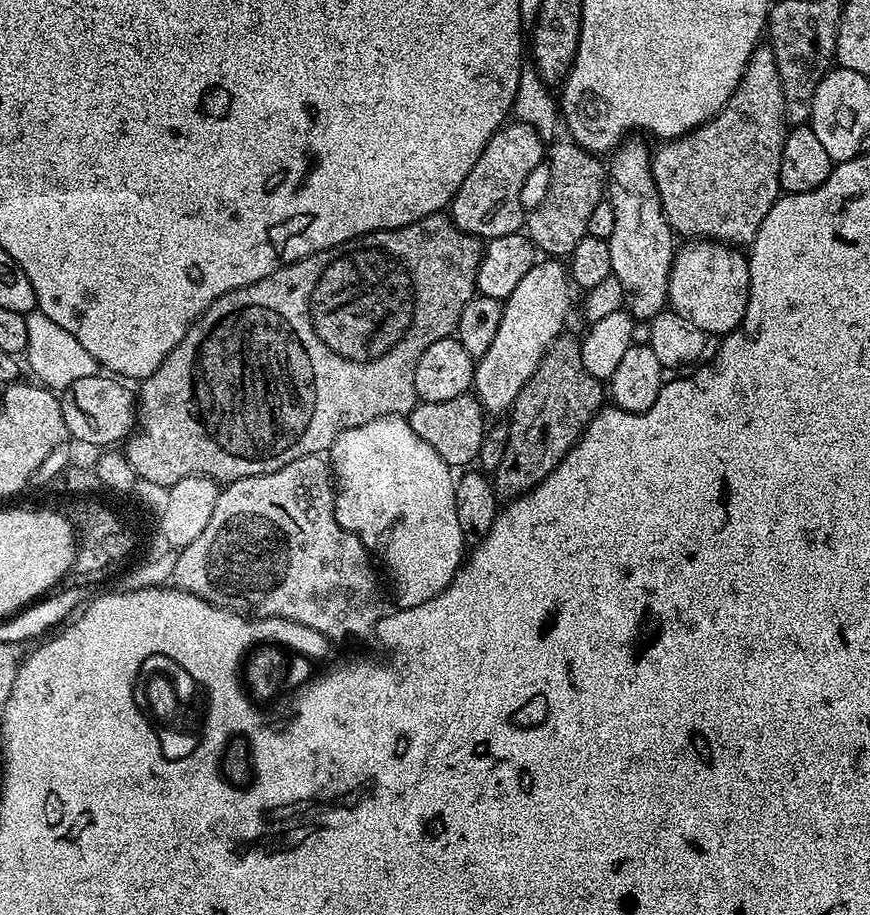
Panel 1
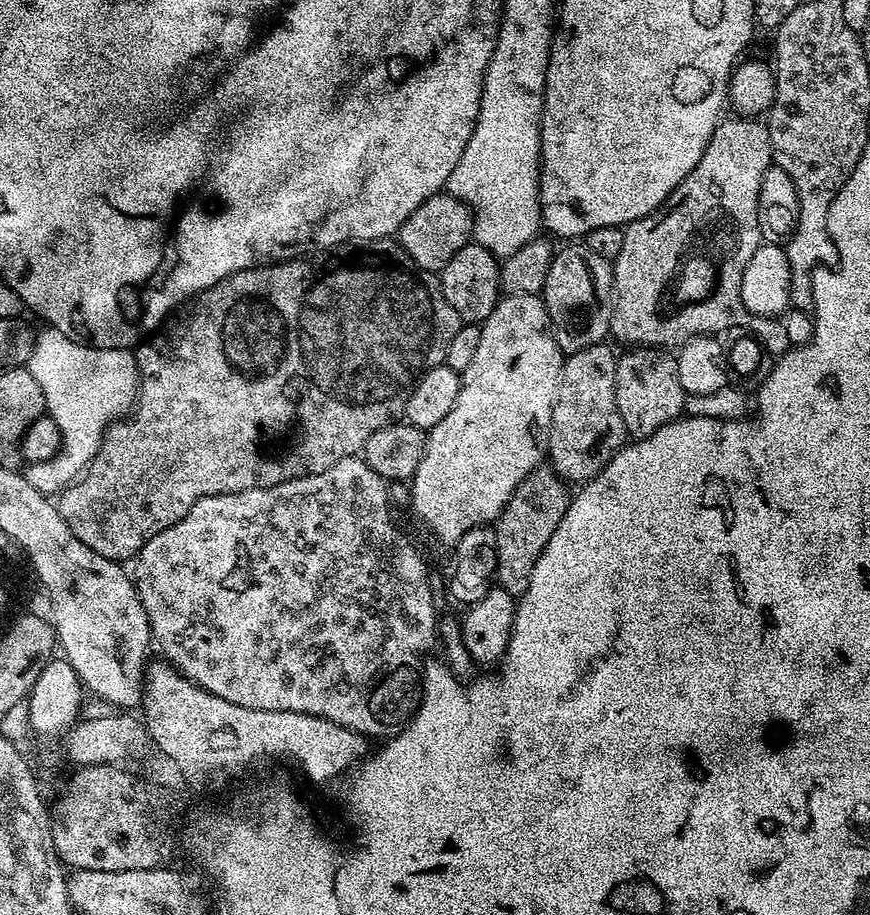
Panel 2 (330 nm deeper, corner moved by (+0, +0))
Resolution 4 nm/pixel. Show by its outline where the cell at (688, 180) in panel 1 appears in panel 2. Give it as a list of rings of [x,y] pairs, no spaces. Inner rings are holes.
[[[728,118],[721,119],[716,125],[714,134],[694,170],[686,174],[686,178],[677,186],[666,199],[659,204],[650,214],[638,218],[634,222],[623,225],[624,237],[622,238],[622,251],[618,253],[618,258],[612,264],[612,290],[614,299],[612,302],[612,327],[610,329],[611,339],[621,340],[624,346],[643,346],[645,348],[658,348],[661,350],[676,350],[681,345],[695,336],[711,336],[728,332],[731,328],[736,330],[756,330],[762,324],[761,317],[752,313],[743,304],[742,298],[742,278],[743,271],[746,270],[747,263],[753,257],[754,252],[762,244],[760,234],[760,223],[758,222],[758,194],[762,190],[762,178],[768,168],[773,167],[772,163],[772,143],[768,133],[767,123],[756,118]]]

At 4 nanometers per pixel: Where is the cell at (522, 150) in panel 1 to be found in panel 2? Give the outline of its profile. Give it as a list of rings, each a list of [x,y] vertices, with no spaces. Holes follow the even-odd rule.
[[[437,194],[426,198],[406,222],[402,222],[398,233],[398,242],[410,254],[412,261],[428,272],[439,273],[440,269],[462,250],[473,239],[472,235],[472,210],[465,201],[447,194]]]

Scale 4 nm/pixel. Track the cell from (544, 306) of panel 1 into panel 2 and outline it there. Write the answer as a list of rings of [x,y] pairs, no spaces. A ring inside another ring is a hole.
[[[518,294],[517,296],[505,295],[497,300],[494,310],[480,324],[480,337],[478,338],[478,351],[474,354],[474,359],[470,366],[460,378],[460,389],[458,390],[458,402],[454,402],[454,410],[438,422],[427,433],[424,441],[424,453],[422,462],[418,462],[418,470],[412,475],[410,487],[412,487],[412,508],[428,523],[428,528],[447,546],[455,545],[456,540],[462,538],[468,530],[474,530],[474,526],[483,524],[491,525],[499,520],[500,512],[510,502],[516,487],[526,479],[535,468],[541,467],[545,463],[548,455],[548,435],[552,429],[552,415],[556,405],[556,395],[560,389],[560,377],[564,375],[565,353],[561,352],[556,335],[552,333],[552,323],[548,317],[548,311],[540,296],[531,296],[530,294]]]

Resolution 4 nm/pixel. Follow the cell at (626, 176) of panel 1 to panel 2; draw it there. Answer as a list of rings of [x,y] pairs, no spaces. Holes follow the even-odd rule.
[[[636,346],[625,352],[616,362],[618,414],[622,414],[625,433],[641,440],[670,421],[679,420],[686,395],[678,380],[679,362],[671,351]]]

